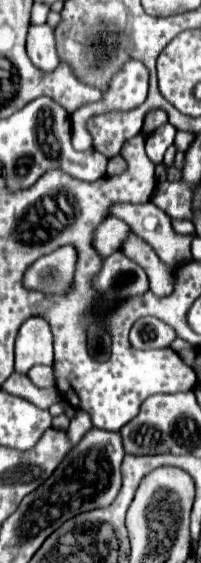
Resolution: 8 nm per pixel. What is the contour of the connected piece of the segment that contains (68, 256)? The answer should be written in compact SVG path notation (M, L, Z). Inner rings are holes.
M62 246L48 256L36 260L26 272L26 284L46 294L60 294L70 286L74 274L76 252L72 246Z

